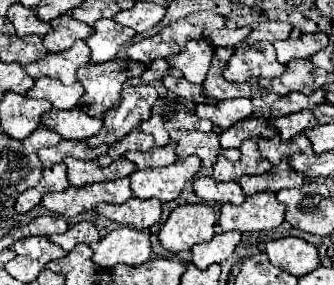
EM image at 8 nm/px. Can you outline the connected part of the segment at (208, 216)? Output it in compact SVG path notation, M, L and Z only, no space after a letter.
M207 203L181 205L171 211L159 231L159 241L167 251L191 251L193 245L211 241L215 235L217 215Z

